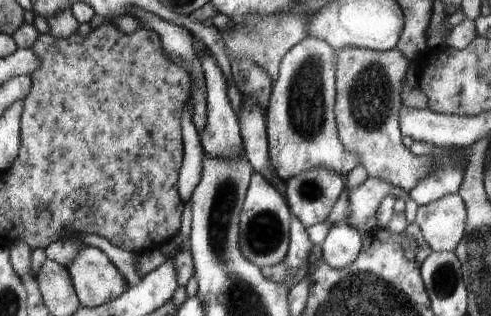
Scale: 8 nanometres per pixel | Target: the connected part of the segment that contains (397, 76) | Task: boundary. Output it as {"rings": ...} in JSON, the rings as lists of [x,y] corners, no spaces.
{"rings":[[[347,47],[336,50],[336,95],[334,113],[336,127],[342,147],[348,153],[355,153],[362,161],[361,166],[367,170],[370,177],[383,179],[385,182],[404,190],[405,195],[411,192],[419,183],[422,183],[435,165],[440,164],[433,153],[426,156],[415,156],[401,142],[402,132],[399,128],[398,110],[400,105],[401,82],[406,78],[407,69],[411,62],[397,48],[390,51],[376,51],[361,47]]]}

